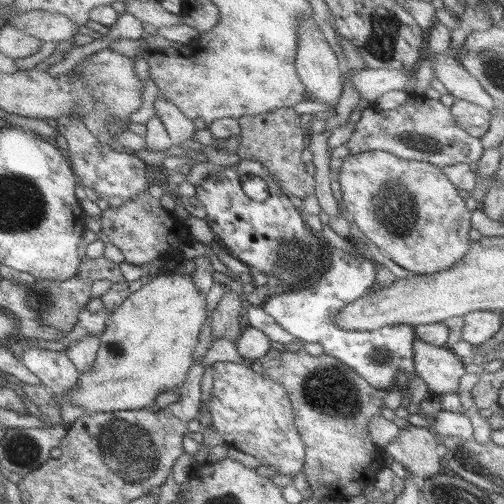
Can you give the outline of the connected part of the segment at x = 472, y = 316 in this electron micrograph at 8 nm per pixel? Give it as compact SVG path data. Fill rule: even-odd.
M478 310L469 312L465 316L463 339L472 346L481 345L490 340L502 326L502 318L498 312Z

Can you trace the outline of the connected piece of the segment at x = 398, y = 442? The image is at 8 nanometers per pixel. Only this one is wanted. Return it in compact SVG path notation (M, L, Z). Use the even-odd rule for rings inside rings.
M408 426L386 448L386 454L402 464L422 489L431 478L443 473L442 448L432 429Z

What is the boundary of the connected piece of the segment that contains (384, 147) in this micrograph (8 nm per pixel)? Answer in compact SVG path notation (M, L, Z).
M412 94L406 104L399 106L396 110L384 110L376 105L365 109L362 117L356 125L353 137L345 144L331 150L332 158L346 158L360 155L369 151L385 151L405 160L425 161L433 163L438 167L446 168L450 165L468 164L477 162L484 155L484 145L477 137L470 136L466 129L454 116L453 107L442 104L440 99L428 98L428 96Z

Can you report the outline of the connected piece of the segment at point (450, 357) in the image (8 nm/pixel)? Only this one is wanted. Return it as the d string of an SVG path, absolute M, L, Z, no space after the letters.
M417 337L417 342L415 344L415 364L416 364L416 374L420 377L422 381L427 383L427 386L432 390L432 392L442 395L451 393L457 393L460 390L460 382L462 378L466 376L466 364L461 356L458 356L453 349L449 349L446 346L439 347L420 337Z

